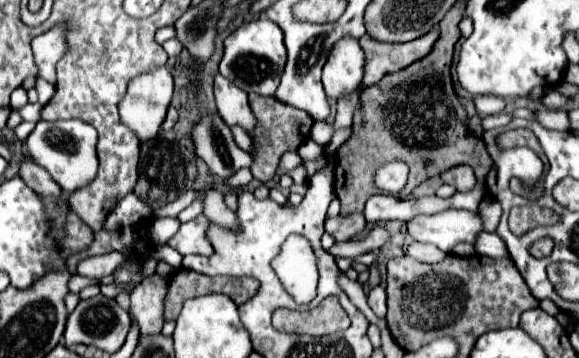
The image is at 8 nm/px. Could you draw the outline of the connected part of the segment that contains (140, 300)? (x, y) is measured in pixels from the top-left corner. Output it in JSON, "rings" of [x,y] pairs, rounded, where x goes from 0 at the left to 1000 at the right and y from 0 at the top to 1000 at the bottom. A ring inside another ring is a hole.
{"rings":[[[271,763],[247,779],[223,824],[223,874],[233,885],[247,930],[275,930],[282,913],[282,835],[288,824],[288,779]]]}

